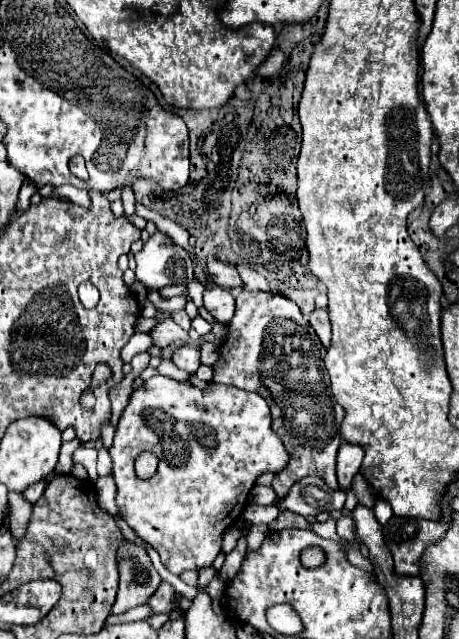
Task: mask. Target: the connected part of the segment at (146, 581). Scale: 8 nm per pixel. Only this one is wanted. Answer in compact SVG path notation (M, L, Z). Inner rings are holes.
M123 539L117 545L115 555L119 567L119 591L113 605L113 615L119 615L137 605L145 605L157 591L161 577L141 543Z

